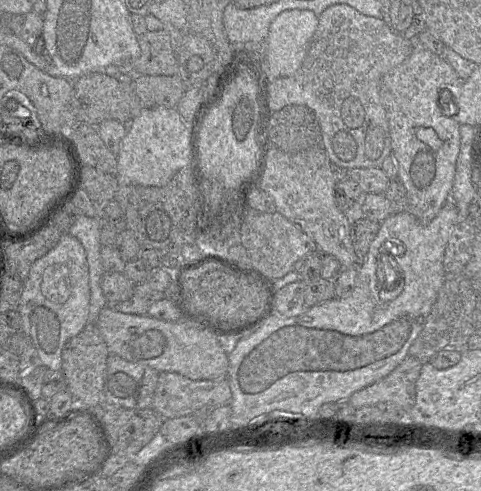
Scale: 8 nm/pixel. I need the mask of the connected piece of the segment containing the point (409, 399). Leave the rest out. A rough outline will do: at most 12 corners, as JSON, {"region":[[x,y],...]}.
{"region":[[407,356],[389,375],[353,393],[357,409],[411,409],[423,363]]}

